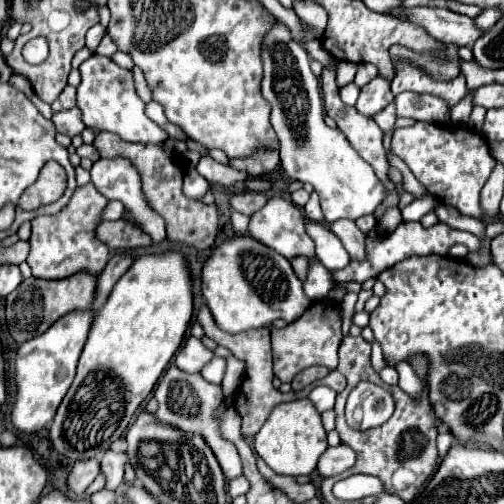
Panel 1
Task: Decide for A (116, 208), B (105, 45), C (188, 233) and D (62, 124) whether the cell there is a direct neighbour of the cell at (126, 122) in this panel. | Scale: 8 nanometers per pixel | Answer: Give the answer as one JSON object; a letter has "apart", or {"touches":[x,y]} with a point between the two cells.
{"A":"apart","B":{"touches":[103,55]},"C":{"touches":[129,141]},"D":{"touches":[81,115]}}

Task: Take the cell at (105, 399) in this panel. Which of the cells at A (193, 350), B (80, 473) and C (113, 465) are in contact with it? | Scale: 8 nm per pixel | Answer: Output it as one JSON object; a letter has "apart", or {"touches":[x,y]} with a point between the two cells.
{"A":{"touches":[176,352]},"B":{"touches":[85,459]},"C":{"touches":[104,452]}}

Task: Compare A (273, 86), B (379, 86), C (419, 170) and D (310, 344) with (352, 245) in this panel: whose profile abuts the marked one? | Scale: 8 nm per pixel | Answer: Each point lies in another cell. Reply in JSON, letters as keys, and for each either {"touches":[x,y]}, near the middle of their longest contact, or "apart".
{"A":{"touches":[341,218]},"B":"apart","C":"apart","D":"apart"}

